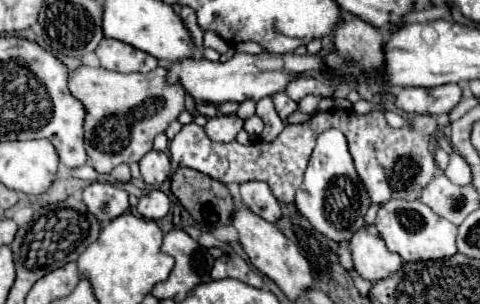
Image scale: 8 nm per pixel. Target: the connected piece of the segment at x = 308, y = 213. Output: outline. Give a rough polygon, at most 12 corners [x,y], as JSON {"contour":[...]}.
{"contour":[[342,131],[308,161],[296,209],[328,239],[366,227],[370,195]]}

